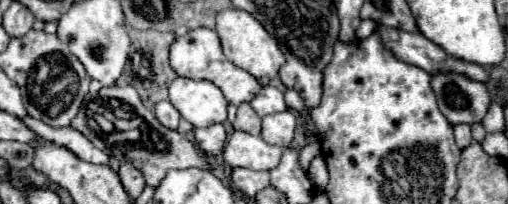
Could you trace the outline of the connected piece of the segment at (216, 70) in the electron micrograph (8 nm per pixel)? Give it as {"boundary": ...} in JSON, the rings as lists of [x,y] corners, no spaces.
{"boundary":[[[196,28],[196,30],[190,30],[184,36],[176,38],[174,44],[170,46],[170,66],[178,76],[192,78],[192,80],[208,80],[208,82],[216,84],[222,90],[222,94],[226,96],[226,100],[236,106],[242,102],[250,102],[260,90],[260,84],[256,82],[256,78],[252,74],[234,66],[224,56],[220,38],[218,38],[216,30],[210,30],[210,28]]]}

